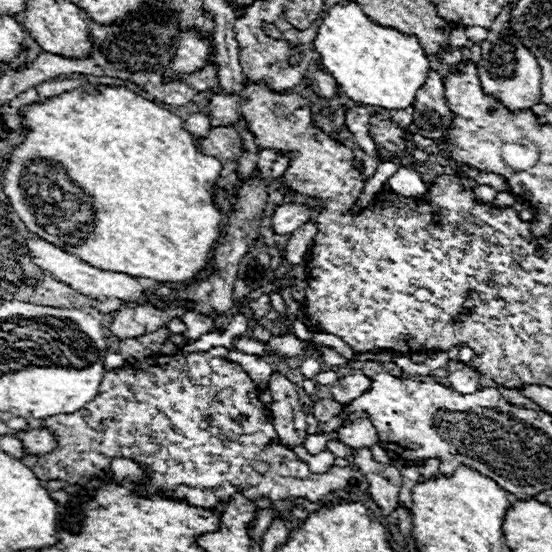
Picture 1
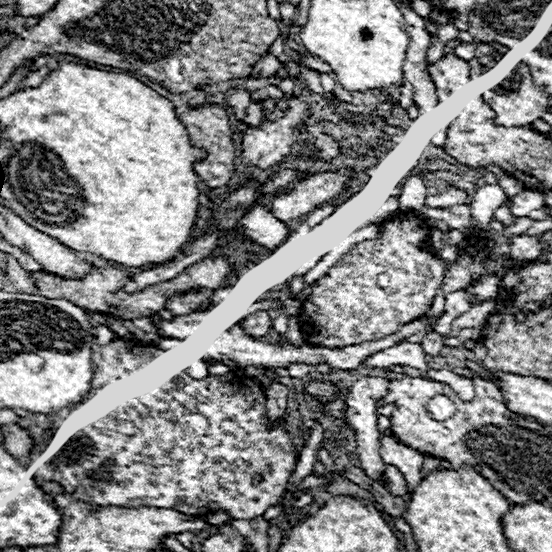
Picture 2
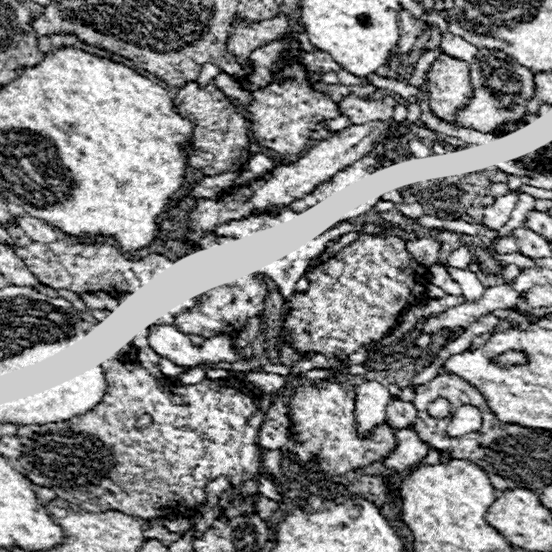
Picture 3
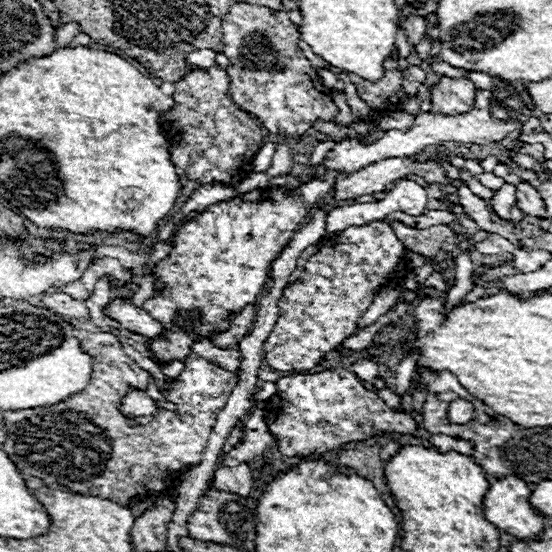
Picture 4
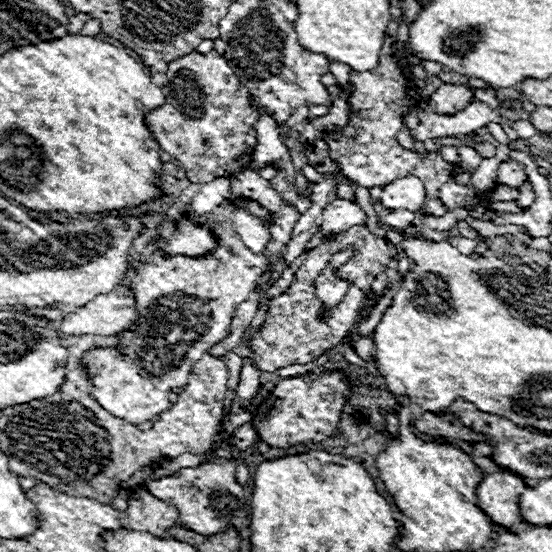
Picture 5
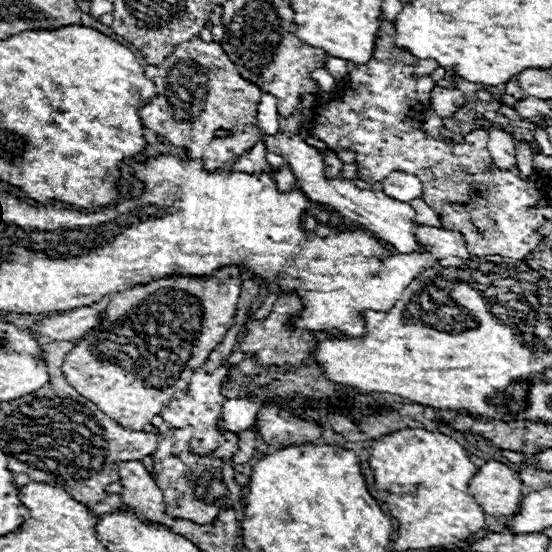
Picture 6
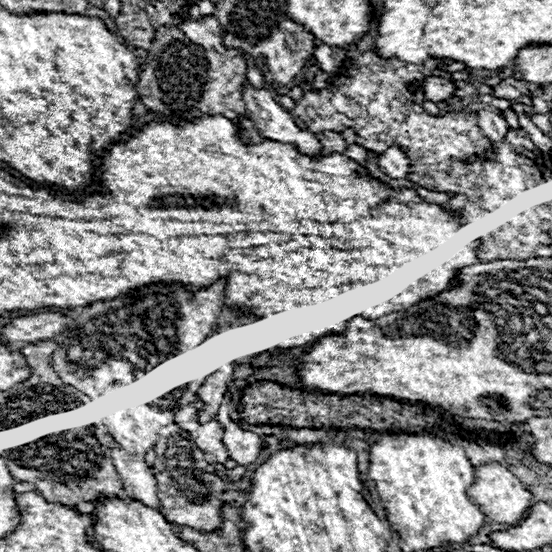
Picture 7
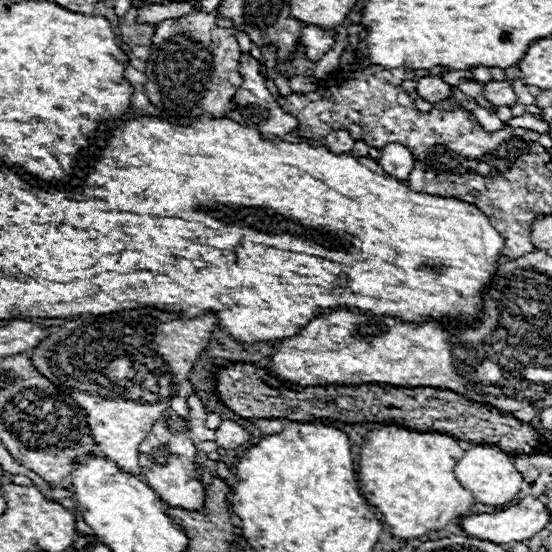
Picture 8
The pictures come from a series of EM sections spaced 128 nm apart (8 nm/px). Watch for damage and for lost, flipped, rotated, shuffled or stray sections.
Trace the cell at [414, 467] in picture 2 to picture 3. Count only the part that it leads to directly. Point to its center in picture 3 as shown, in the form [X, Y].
[410, 451]

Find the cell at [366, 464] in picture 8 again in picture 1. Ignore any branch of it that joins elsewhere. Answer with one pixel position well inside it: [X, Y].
[457, 521]

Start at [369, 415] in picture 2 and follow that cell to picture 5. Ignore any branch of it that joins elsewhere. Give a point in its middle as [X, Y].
[363, 347]

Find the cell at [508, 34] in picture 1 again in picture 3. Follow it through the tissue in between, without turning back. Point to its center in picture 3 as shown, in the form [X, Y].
[502, 89]

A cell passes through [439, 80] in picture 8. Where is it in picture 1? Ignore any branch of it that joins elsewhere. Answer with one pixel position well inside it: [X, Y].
[480, 128]

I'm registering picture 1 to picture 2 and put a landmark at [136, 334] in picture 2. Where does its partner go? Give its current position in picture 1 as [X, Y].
[144, 343]

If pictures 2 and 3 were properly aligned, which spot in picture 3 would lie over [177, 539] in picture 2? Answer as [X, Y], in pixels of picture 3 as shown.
[176, 544]

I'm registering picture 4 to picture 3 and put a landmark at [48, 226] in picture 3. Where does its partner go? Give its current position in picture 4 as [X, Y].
[54, 239]

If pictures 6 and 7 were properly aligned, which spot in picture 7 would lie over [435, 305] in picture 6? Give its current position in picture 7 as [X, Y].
[438, 310]

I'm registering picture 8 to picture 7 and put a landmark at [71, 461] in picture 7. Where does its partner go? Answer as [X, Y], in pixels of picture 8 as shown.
[67, 452]

